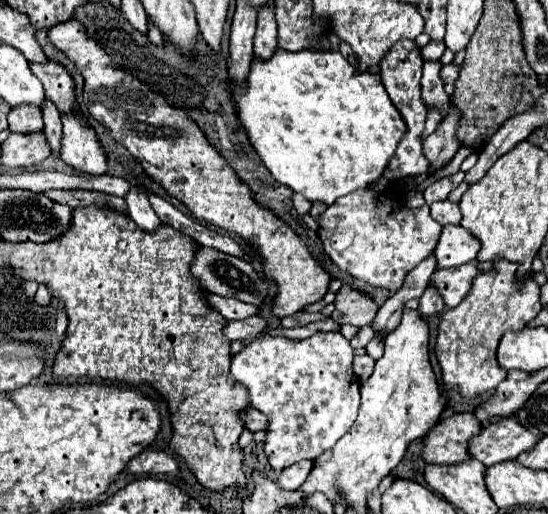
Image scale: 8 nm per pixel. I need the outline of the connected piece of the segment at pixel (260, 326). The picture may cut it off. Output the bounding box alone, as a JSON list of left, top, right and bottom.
[224,317,266,341]

